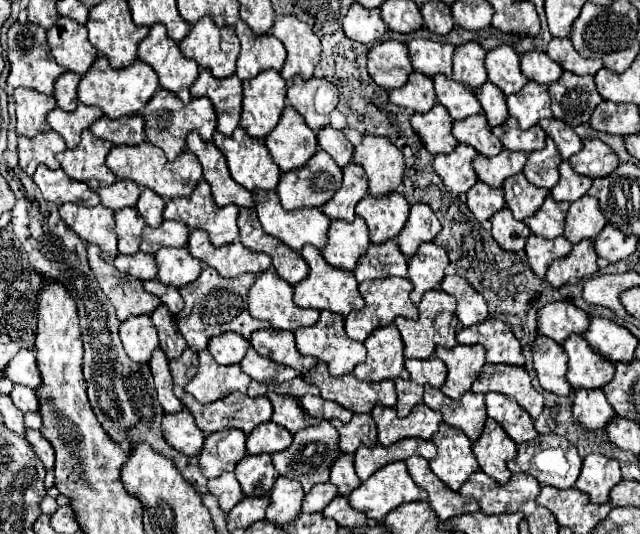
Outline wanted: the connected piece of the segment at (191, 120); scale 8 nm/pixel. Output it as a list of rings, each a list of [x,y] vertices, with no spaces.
[[[158,90],[154,98],[144,106],[142,116],[148,142],[162,148],[170,162],[176,160],[182,152],[186,152],[186,136],[190,132],[198,132],[204,142],[212,142],[212,136],[216,132],[216,112],[208,98],[194,98],[190,104],[180,104],[180,100],[172,96],[172,92]]]

